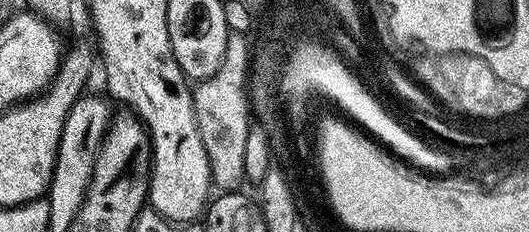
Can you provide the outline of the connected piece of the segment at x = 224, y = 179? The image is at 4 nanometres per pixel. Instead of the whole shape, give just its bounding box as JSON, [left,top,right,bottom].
[193,35,251,191]

